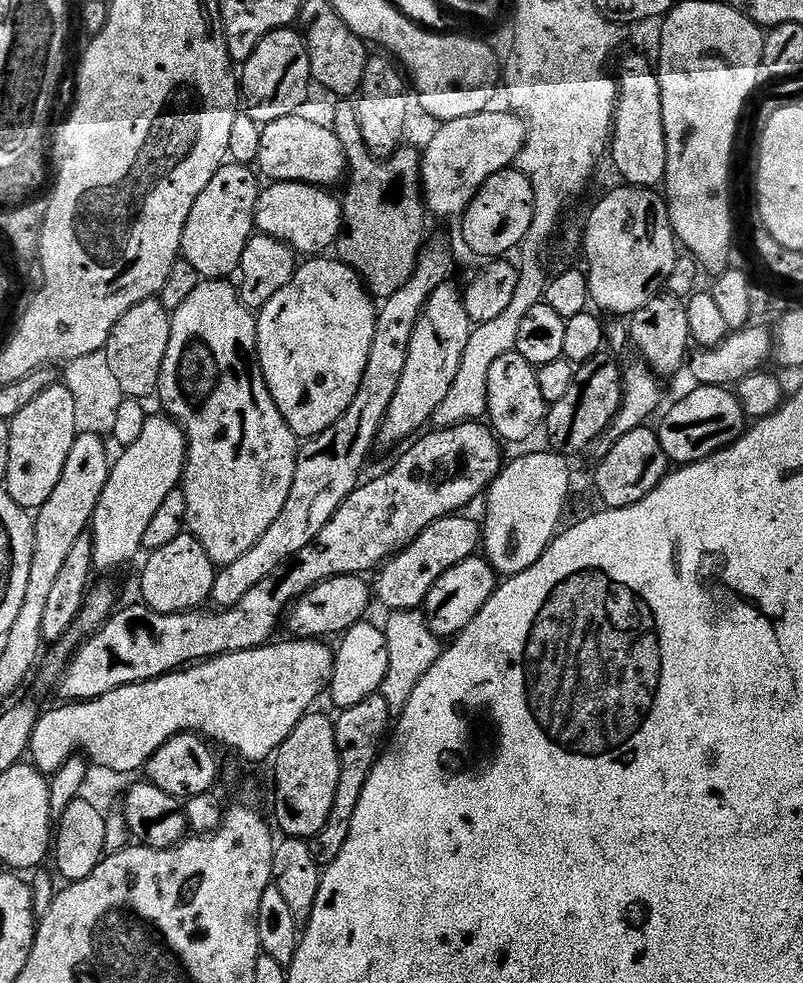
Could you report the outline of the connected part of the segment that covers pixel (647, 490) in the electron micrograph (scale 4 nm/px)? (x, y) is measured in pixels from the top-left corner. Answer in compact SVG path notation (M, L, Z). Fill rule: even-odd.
M648 426L630 430L617 442L595 465L596 492L605 509L634 506L634 502L642 502L657 486L664 481L670 471L670 461L659 444L657 433Z

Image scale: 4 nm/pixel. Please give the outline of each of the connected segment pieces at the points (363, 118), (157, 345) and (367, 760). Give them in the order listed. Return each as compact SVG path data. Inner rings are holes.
M369 55L354 107L358 126L362 130L364 147L376 160L393 156L405 143L404 127L408 124L408 96L404 93L404 84L406 88L406 80L401 69L387 55Z
M153 298L126 310L114 326L106 345L110 368L125 397L143 401L144 396L155 397L160 386L160 375L166 358L166 346L170 346L172 317L164 309L163 299Z
M379 694L366 698L366 702L358 702L358 706L343 709L339 715L340 717L337 715L334 720L336 749L340 759L338 794L334 794L334 806L330 810L330 818L318 837L319 843L333 844L333 846L343 844L345 836L348 835L348 827L354 818L358 798L362 798L362 790L366 786L372 767L376 765L376 757L382 751L382 745L389 735L390 725L394 720L393 712L386 706L386 698Z

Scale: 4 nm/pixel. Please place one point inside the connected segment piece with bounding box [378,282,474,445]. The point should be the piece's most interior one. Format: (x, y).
(440, 335)

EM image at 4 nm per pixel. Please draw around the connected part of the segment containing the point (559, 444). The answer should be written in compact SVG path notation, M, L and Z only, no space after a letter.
M597 358L587 360L575 369L570 390L559 402L551 405L546 412L546 429L551 451L573 458L579 452L587 453L592 443L612 425L624 397L621 365L612 360Z

